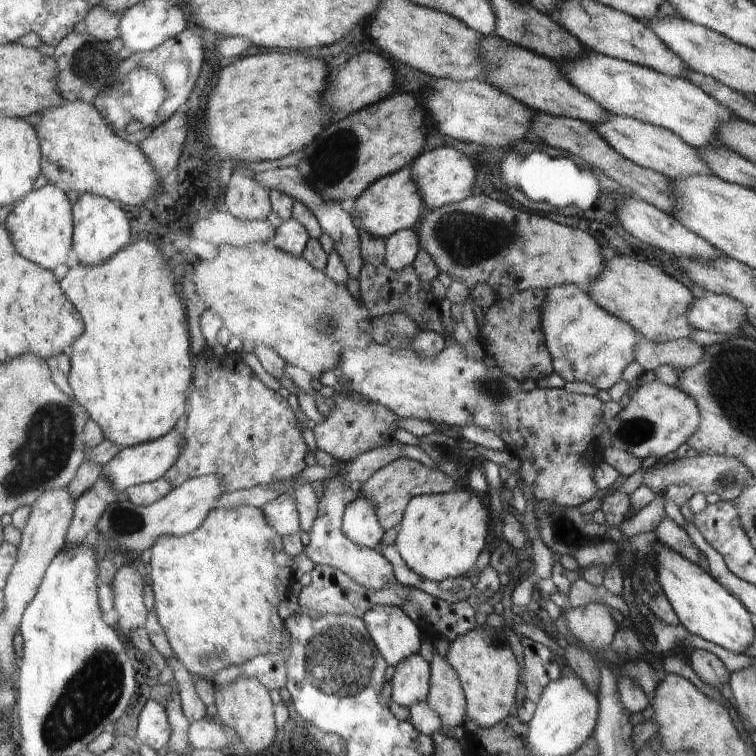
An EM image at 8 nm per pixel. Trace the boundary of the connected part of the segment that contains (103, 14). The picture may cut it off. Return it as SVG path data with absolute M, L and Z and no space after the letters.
M98 5L91 14L87 16L87 33L96 35L103 41L112 42L121 36L121 24L124 12L111 11L106 5Z

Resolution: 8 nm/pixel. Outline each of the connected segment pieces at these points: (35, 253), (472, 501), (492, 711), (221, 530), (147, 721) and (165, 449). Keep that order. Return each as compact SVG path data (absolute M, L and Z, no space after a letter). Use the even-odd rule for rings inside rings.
M49 182L43 187L35 189L22 202L18 202L5 224L16 240L18 250L30 260L42 264L46 268L56 270L60 264L66 264L70 252L75 250L75 205L67 192L54 183Z
M464 488L447 493L418 495L407 504L395 545L404 562L416 574L441 581L462 577L474 566L484 548L490 522L490 512L482 504L482 496L478 498L478 495Z
M486 624L478 626L450 642L445 656L462 681L467 699L466 719L470 719L472 725L480 725L482 728L490 728L506 719L516 702L518 678L521 677L518 672L521 666L518 666L512 654L504 629Z
M240 505L234 508L218 507L210 512L207 519L195 530L182 536L163 536L152 548L153 558L151 559L151 578L155 592L155 610L161 626L166 632L168 642L172 647L173 654L176 655L183 665L195 676L212 680L213 675L228 667L239 667L247 663L251 658L258 655L274 654L281 651L282 644L282 620L278 616L278 604L284 600L288 594L288 586L292 580L292 559L283 547L283 537L276 529L268 524L267 517L259 508L253 506ZM208 654L208 663L202 663L200 656Z
M150 699L141 714L137 737L143 744L162 750L164 746L169 746L170 735L167 705Z
M170 431L162 439L150 443L126 447L118 457L105 466L104 477L108 477L120 491L127 491L131 486L141 485L164 478L171 466L180 458L185 449L186 439L182 431Z

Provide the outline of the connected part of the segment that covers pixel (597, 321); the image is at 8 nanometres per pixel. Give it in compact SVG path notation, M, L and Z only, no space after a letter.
M575 284L548 290L542 326L548 350L554 359L555 373L565 382L586 382L598 390L610 390L622 380L622 372L630 362L634 362L634 348L642 338L631 324L596 304L587 291Z

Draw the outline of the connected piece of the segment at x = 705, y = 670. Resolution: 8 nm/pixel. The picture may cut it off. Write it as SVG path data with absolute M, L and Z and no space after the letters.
M694 649L688 654L688 658L690 666L706 684L719 690L722 684L729 682L729 670L713 652Z

